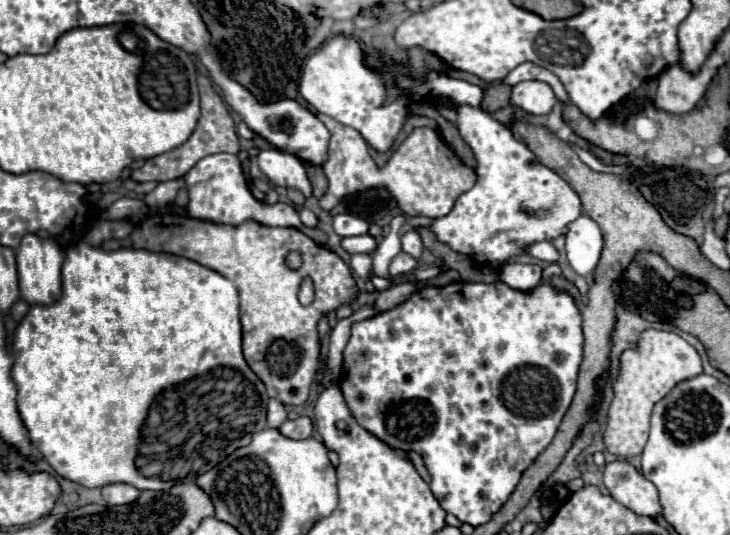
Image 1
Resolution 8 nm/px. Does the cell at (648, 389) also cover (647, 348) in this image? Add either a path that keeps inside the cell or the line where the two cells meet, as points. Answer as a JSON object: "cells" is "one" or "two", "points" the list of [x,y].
{"cells":"one","points":[[647,388]]}

